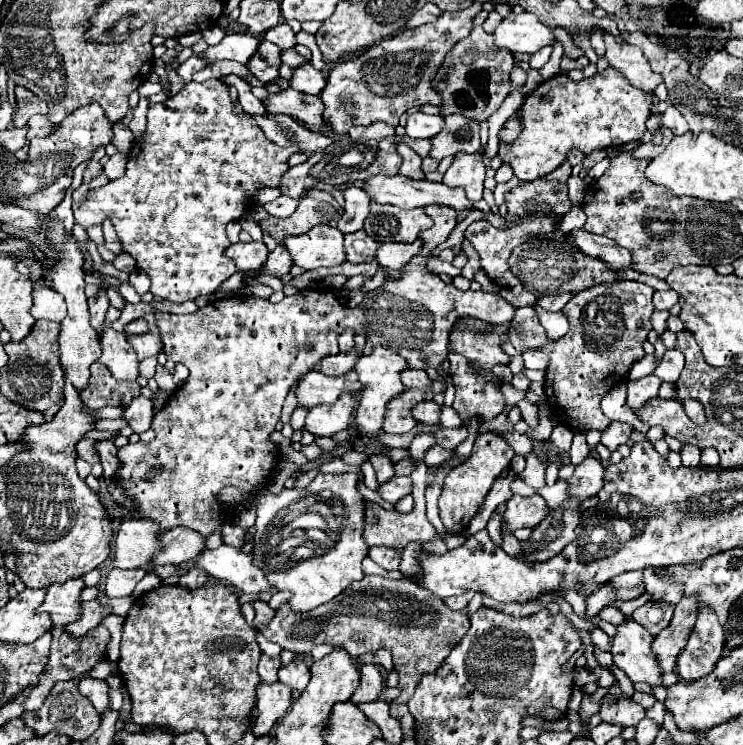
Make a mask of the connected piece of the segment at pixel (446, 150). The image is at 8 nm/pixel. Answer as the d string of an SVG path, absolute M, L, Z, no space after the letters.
M446 115L446 127L432 139L430 157L444 159L456 153L476 153L480 149L478 121L470 121L462 115Z

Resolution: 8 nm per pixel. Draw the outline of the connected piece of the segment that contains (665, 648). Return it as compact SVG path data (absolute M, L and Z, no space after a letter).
M682 597L682 601L674 609L674 617L670 625L662 633L658 633L652 643L658 663L666 673L676 669L678 653L682 653L682 649L686 647L686 641L696 625L698 607L700 601L696 597Z

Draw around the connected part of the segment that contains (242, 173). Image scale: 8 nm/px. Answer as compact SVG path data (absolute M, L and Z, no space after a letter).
M220 79L204 83L190 81L178 95L148 107L146 131L142 137L134 139L124 177L88 191L82 203L74 203L74 221L88 229L92 225L102 225L108 217L122 241L122 249L130 253L136 259L136 267L150 277L150 291L154 297L184 303L200 295L212 295L238 271L234 261L224 255L230 247L226 225L230 221L240 221L240 217L256 205L254 195L258 189L280 187L282 175L290 169L288 159L298 151L300 149L284 149L268 141L254 117L230 97L228 87Z

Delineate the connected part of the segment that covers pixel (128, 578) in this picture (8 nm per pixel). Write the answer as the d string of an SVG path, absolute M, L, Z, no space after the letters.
M112 569L106 577L106 589L104 591L106 591L108 597L132 595L136 583L142 581L144 575L146 575L146 569L130 569L130 571Z

